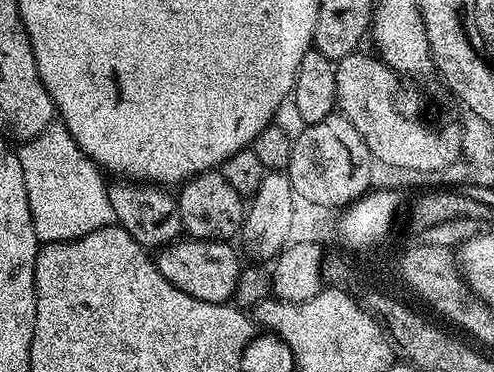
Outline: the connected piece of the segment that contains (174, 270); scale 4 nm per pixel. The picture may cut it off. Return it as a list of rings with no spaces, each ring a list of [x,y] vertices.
[[[179,239],[157,250],[156,264],[160,275],[164,275],[172,287],[184,291],[184,295],[192,295],[192,299],[200,299],[204,303],[225,305],[233,298],[236,279],[240,279],[240,271],[244,268],[232,246],[225,241]]]

